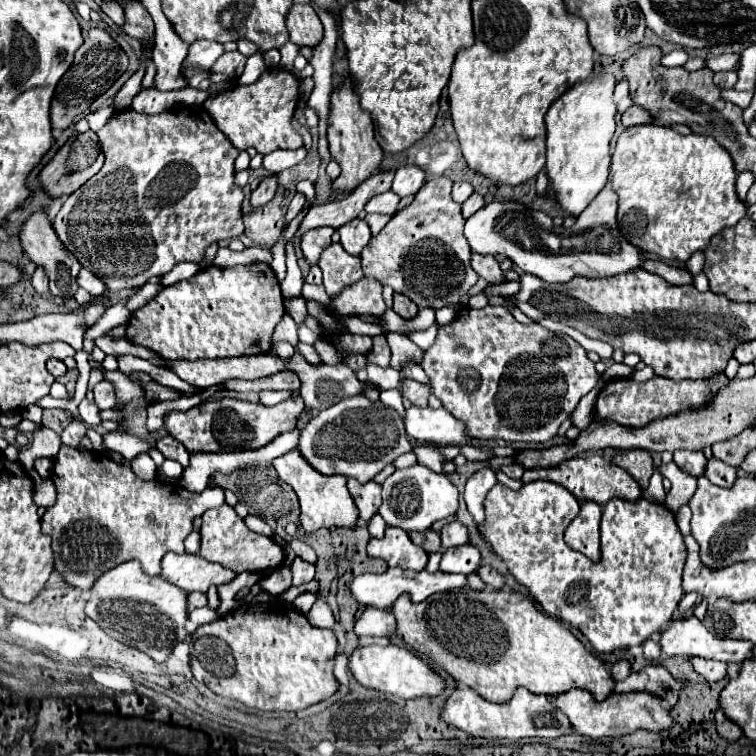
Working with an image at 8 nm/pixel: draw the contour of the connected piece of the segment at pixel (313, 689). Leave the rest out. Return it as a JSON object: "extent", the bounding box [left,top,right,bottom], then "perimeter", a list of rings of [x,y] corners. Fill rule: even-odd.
{"extent":[191,599,339,711],"perimeter":[[[273,599],[267,607],[253,607],[245,611],[233,611],[221,619],[201,625],[191,635],[191,669],[197,681],[205,683],[213,693],[241,701],[247,707],[259,711],[301,711],[309,705],[329,699],[339,683],[333,675],[337,637],[331,629],[317,629],[309,625],[303,613],[291,603]]]}

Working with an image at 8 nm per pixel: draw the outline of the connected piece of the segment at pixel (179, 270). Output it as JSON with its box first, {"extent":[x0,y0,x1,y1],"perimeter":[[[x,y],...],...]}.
{"extent":[159,263,199,287],"perimeter":[[[177,263],[167,275],[163,275],[163,277],[159,279],[159,285],[169,287],[169,285],[181,281],[181,279],[193,277],[197,271],[199,271],[199,265],[197,265],[197,263]]]}

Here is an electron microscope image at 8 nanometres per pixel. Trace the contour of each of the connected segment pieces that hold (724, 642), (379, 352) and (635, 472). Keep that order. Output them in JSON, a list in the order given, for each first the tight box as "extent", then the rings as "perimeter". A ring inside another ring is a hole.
[{"extent":[661,617,753,663],"perimeter":[[[685,617],[671,621],[669,627],[661,631],[661,641],[665,655],[675,657],[703,657],[715,661],[733,661],[743,663],[751,659],[753,643],[737,641],[737,639],[717,639],[713,637],[697,617]],[[673,623],[689,623],[689,625],[673,625]]]},{"extent":[367,337,391,367],"perimeter":[[[373,337],[373,349],[367,355],[367,361],[373,365],[379,365],[379,367],[389,367],[391,351],[389,351],[385,337]]]},{"extent":[613,449,655,489],"perimeter":[[[631,449],[631,451],[623,451],[623,453],[617,453],[613,457],[613,463],[623,467],[625,471],[631,473],[631,477],[643,487],[647,489],[649,485],[649,479],[655,471],[653,467],[653,459],[649,455],[649,451],[643,451],[643,449]]]}]

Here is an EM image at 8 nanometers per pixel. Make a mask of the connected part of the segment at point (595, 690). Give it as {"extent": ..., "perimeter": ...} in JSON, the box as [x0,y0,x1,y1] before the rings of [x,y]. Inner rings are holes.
{"extent":[393,587,615,703],"perimeter":[[[469,587],[463,589],[453,589],[447,593],[435,593],[429,599],[421,603],[409,601],[407,595],[403,595],[393,607],[393,615],[397,617],[397,631],[395,635],[405,641],[417,655],[427,657],[441,669],[445,669],[453,679],[459,683],[471,687],[477,691],[481,697],[495,701],[495,703],[505,703],[511,699],[517,687],[525,687],[535,695],[561,695],[563,691],[569,689],[589,689],[595,699],[605,699],[615,691],[615,679],[607,665],[589,653],[585,645],[569,631],[563,627],[561,621],[545,615],[535,607],[531,597],[519,593],[519,591],[493,591],[493,589],[483,589],[483,591],[473,591]]]}

